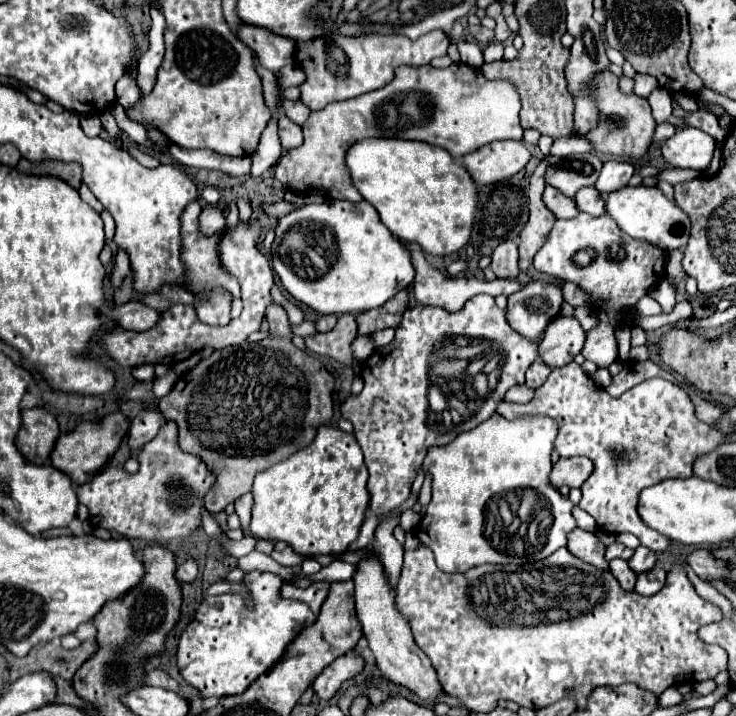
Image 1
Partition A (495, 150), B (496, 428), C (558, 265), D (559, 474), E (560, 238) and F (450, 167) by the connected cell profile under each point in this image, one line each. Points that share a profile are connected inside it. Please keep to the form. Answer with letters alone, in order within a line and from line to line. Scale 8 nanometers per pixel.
A
B
C E
D
F

